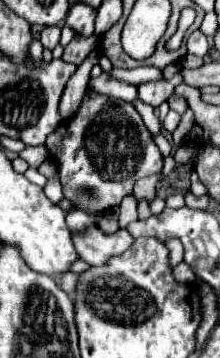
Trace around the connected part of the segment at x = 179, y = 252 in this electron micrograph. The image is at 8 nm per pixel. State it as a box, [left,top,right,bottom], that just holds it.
[166,238,184,266]

